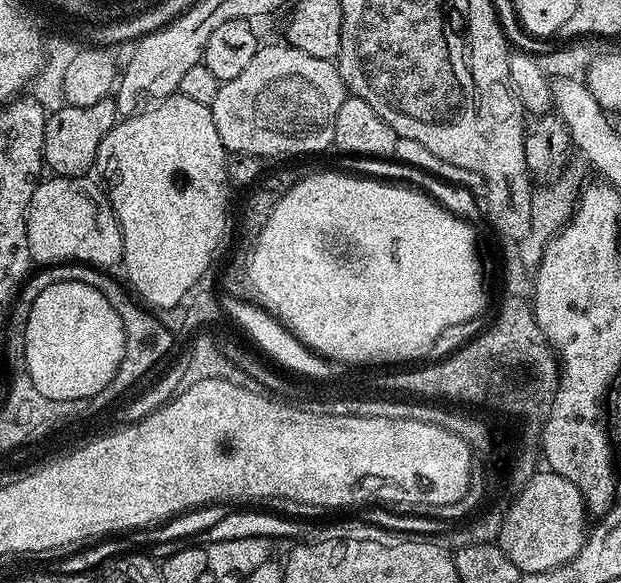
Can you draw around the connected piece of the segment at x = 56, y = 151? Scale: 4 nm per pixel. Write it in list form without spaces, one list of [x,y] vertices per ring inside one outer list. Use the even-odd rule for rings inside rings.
[[[112,99],[95,102],[95,106],[61,106],[58,112],[50,111],[45,121],[45,164],[54,176],[83,176],[96,165],[99,142],[107,138],[119,117],[117,105]]]

